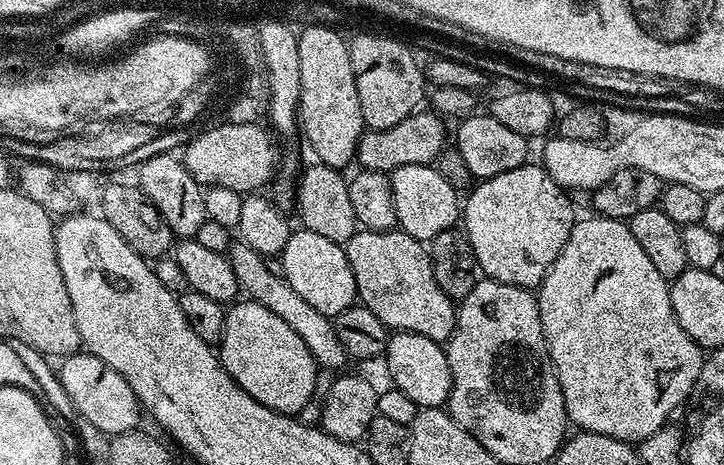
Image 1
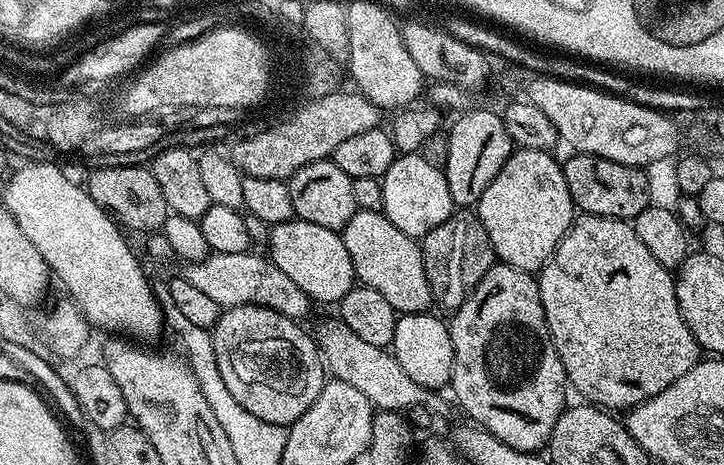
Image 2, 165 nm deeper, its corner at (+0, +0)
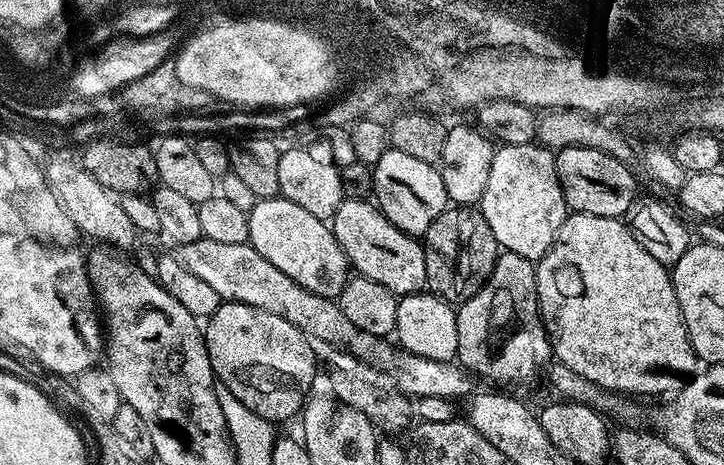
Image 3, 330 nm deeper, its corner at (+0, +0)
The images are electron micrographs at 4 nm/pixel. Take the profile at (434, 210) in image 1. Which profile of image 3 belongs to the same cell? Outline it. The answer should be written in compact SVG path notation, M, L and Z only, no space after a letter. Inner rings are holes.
M389 147L382 158L378 158L372 182L374 200L380 211L390 218L394 226L417 238L423 237L430 222L434 222L434 218L438 218L438 214L442 214L450 204L439 167L421 162L419 158L410 158L410 154L402 154L402 150L394 147Z

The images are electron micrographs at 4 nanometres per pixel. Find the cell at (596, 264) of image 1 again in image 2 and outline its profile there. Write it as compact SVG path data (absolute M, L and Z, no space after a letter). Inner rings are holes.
M581 215L573 223L572 227L568 229L551 258L540 269L538 279L540 282L542 310L546 314L546 322L548 323L554 346L558 350L558 358L562 358L562 366L568 375L569 385L575 391L577 388L584 395L581 397L587 403L595 404L605 410L634 408L636 405L654 398L654 394L662 394L662 390L666 390L666 386L670 386L670 382L678 382L678 378L682 378L682 374L686 374L686 370L693 368L701 359L702 349L696 343L690 326L686 326L686 322L682 318L682 310L678 306L676 281L673 273L669 269L664 268L662 262L658 262L658 258L654 258L654 254L650 254L650 250L646 250L646 246L642 246L642 241L638 239L638 234L632 229L631 223L627 220L615 220L609 216Z

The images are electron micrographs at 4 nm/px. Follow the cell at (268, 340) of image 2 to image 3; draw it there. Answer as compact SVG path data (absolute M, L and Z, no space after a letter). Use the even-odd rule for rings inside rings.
M222 302L218 310L214 310L214 314L207 317L202 331L213 376L219 383L224 384L227 390L230 390L230 394L234 394L243 406L271 422L301 415L313 391L312 379L318 376L318 356L317 353L316 356L312 353L313 341L305 336L301 328L286 322L286 318L278 318L278 314L270 314L270 310L258 310L254 306Z

